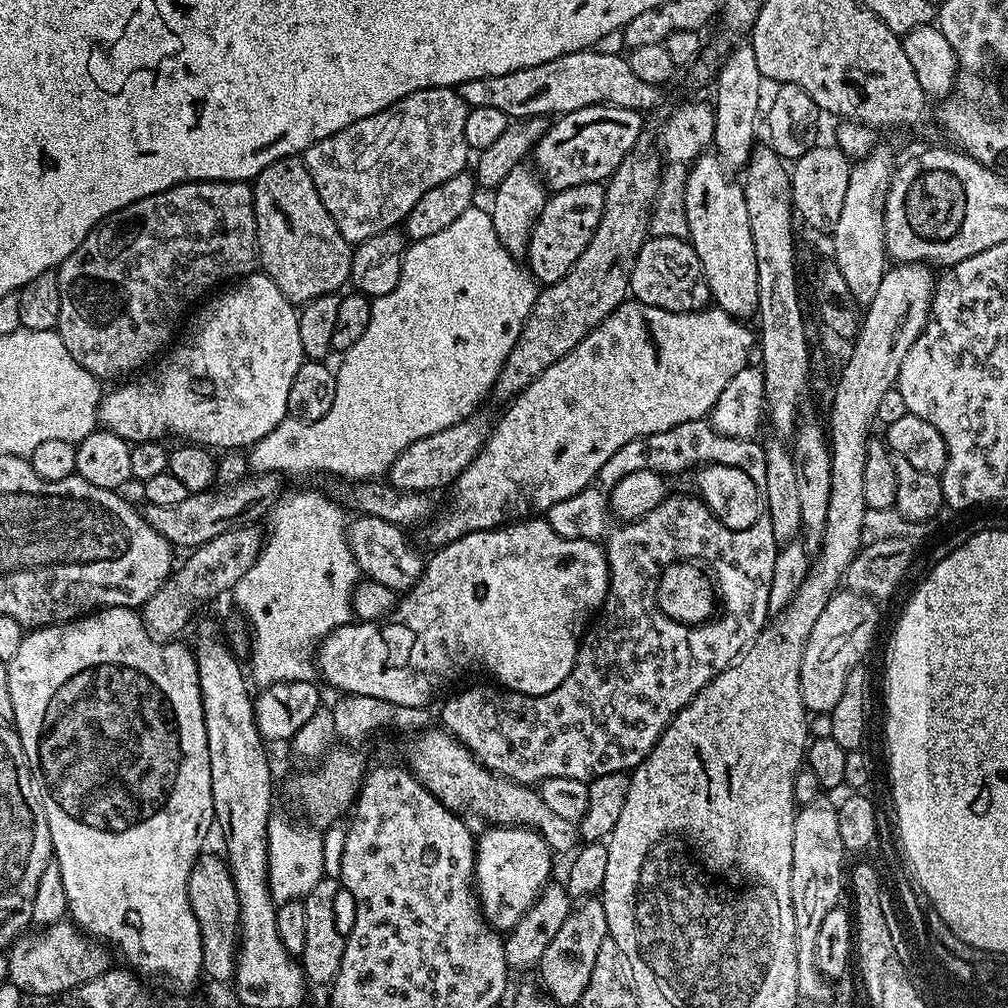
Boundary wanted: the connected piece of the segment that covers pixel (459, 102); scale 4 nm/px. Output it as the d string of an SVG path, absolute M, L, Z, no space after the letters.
M423 88L389 108L383 108L378 114L362 118L333 136L314 142L302 154L304 165L308 168L322 198L322 206L334 218L334 226L355 246L374 234L387 232L403 225L404 220L414 210L414 202L426 194L426 190L454 178L454 174L465 171L470 164L470 149L466 142L466 114L469 106L456 88Z

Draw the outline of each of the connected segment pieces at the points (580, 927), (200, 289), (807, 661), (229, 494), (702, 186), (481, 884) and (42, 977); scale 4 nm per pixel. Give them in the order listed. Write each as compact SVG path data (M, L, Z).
M584 898L573 907L572 912L562 922L558 934L554 934L553 941L542 954L538 965L541 985L547 995L559 1005L577 1005L583 990L589 984L590 974L593 973L594 961L604 940L609 939L608 923L604 901L600 898Z
M198 180L176 184L164 192L142 198L138 202L110 214L96 227L89 230L86 238L78 246L78 250L74 250L74 254L70 254L70 258L66 258L60 263L56 272L60 287L60 322L58 325L60 337L62 342L66 342L66 350L70 350L72 357L83 368L90 370L90 374L94 374L97 380L107 382L107 380L117 379L116 381L119 381L121 378L131 377L143 369L140 368L143 364L151 365L173 343L172 335L175 334L180 319L184 315L187 317L193 306L199 305L209 293L219 289L225 282L232 282L237 278L249 275L257 267L257 264L256 215L252 205L252 188L247 183L239 180Z
M838 590L826 602L826 610L818 614L810 638L802 654L800 666L800 689L802 702L809 713L826 712L831 714L846 690L846 678L863 660L876 636L877 605L863 594L851 590Z
M248 474L236 484L205 492L193 492L175 506L154 506L145 503L142 511L144 520L162 534L177 549L191 550L218 538L237 523L239 516L252 516L255 512L267 513L281 495L281 477L276 474Z
M704 154L689 167L686 178L686 222L688 223L687 239L702 262L702 270L706 274L708 291L715 307L726 314L737 318L750 318L757 315L758 273L754 256L753 234L750 228L750 213L746 210L746 198L743 187L731 180L729 169L725 167L719 156Z
M492 826L479 833L476 840L476 875L474 891L484 919L504 934L530 910L530 906L548 887L554 853L533 828L523 826Z
M71 922L52 924L48 928L40 928L37 936L28 937L28 934L21 935L12 941L7 949L9 974L8 979L21 993L33 992L36 996L56 996L59 992L78 990L90 978L98 978L103 972L108 971L110 961L103 952L101 945L93 937L83 933Z

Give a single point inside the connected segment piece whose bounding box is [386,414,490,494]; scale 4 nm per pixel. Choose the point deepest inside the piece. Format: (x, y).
(433, 462)

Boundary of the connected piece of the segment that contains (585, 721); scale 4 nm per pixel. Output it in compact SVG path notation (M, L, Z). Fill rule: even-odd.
M669 495L654 510L650 510L640 519L631 522L621 523L620 528L616 528L608 536L606 551L608 554L608 593L604 599L604 604L599 612L595 613L594 619L589 623L580 642L580 649L576 655L576 664L570 670L566 682L545 696L527 696L521 692L510 692L506 688L488 684L476 684L473 688L464 688L460 696L452 696L444 704L444 709L440 712L439 723L443 731L449 736L460 741L485 768L497 776L504 776L507 780L513 780L519 784L529 786L539 785L540 781L546 778L578 778L579 780L590 782L602 774L614 774L615 772L631 773L650 754L650 750L656 745L657 738L664 732L664 727L672 720L673 716L679 714L708 683L718 675L725 672L732 664L736 663L738 657L747 649L748 645L756 639L756 635L761 632L770 619L768 603L770 602L770 578L774 578L774 558L778 551L778 545L774 538L774 530L770 530L770 518L762 514L746 530L731 532L726 526L722 526L716 521L710 509L704 505L703 500L692 496ZM700 560L720 560L716 564L716 576L714 584L718 589L719 599L722 601L724 613L701 624L684 624L672 620L663 612L656 603L656 587L659 584L660 575L664 568L670 567L677 561L701 562Z

